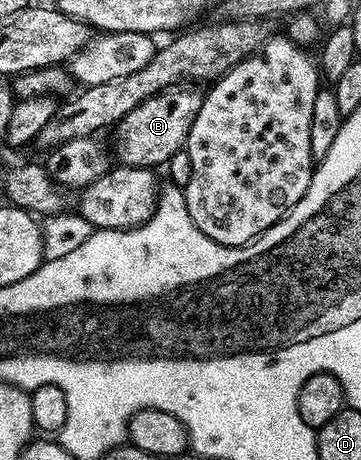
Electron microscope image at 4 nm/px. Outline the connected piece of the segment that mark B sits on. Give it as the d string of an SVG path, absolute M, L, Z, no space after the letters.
M177 85L142 101L138 109L130 109L114 128L116 155L120 158L117 160L125 167L163 168L174 153L185 150L190 125L194 125L194 117L198 117L203 100L203 94L195 86Z

